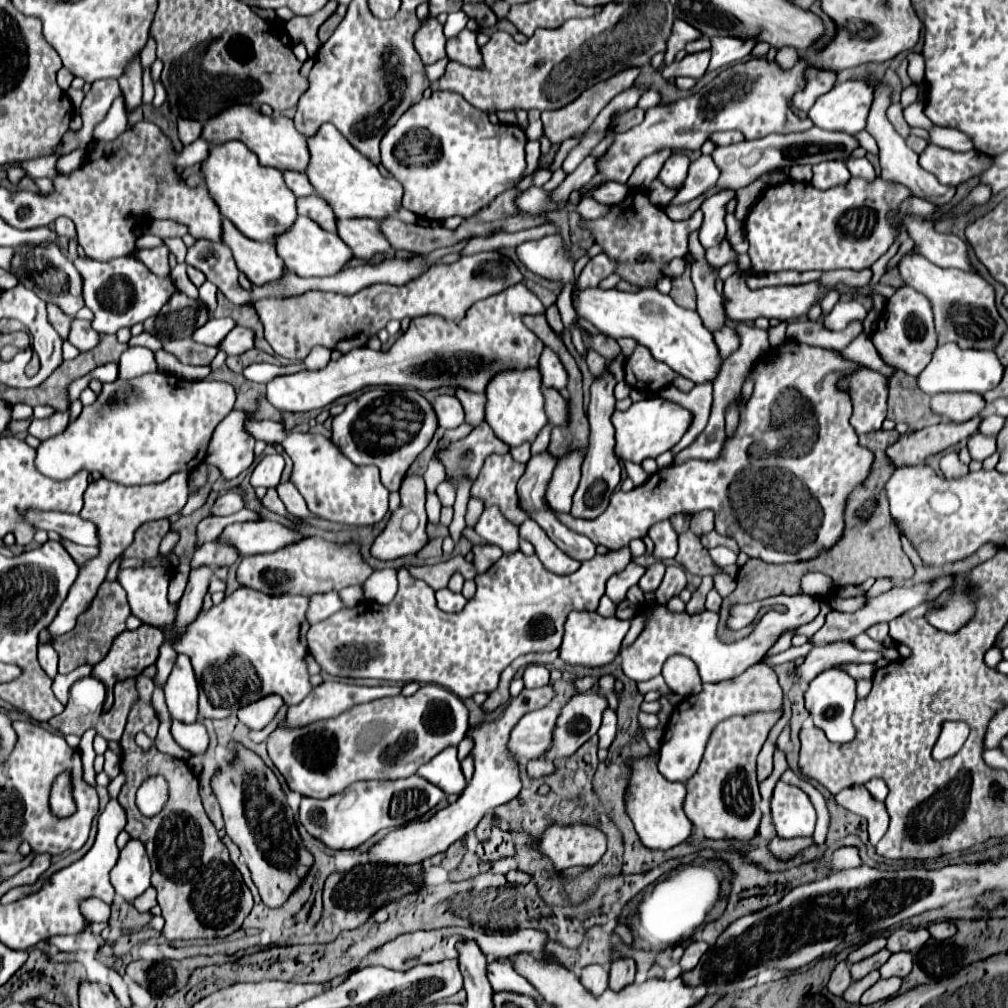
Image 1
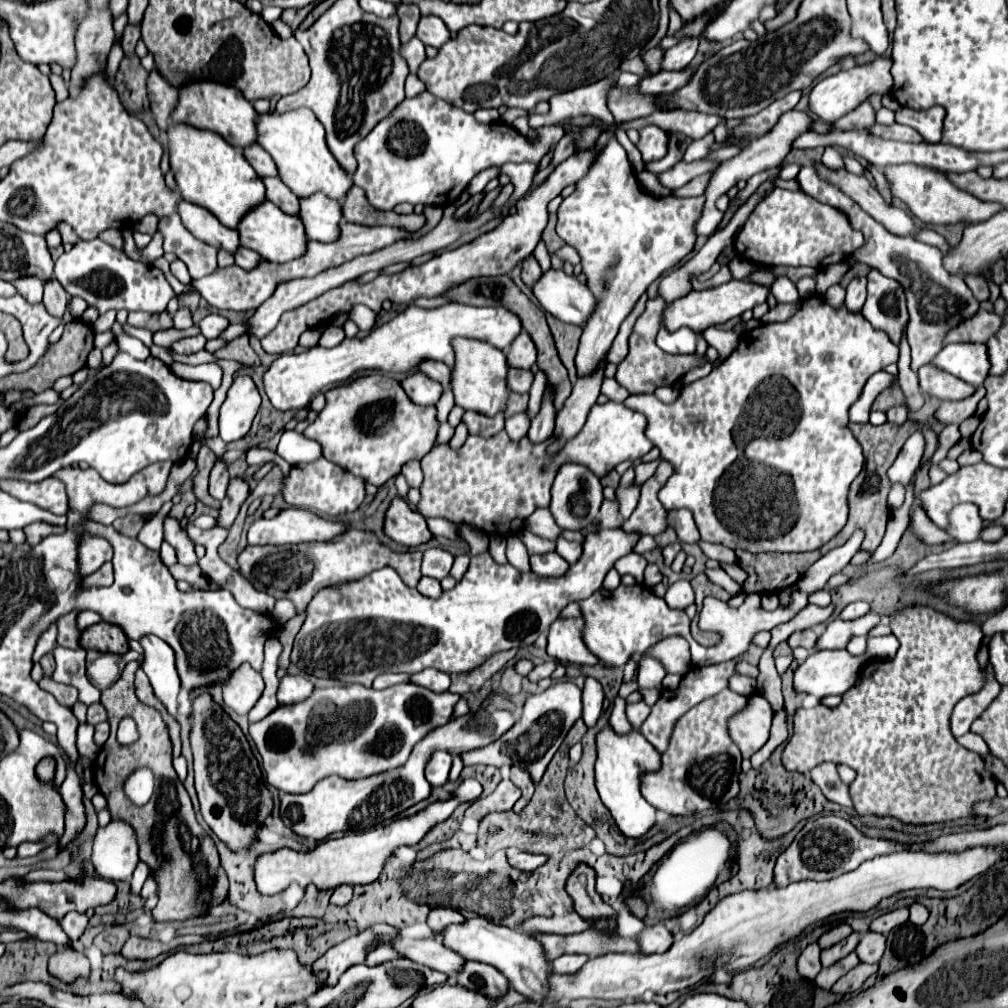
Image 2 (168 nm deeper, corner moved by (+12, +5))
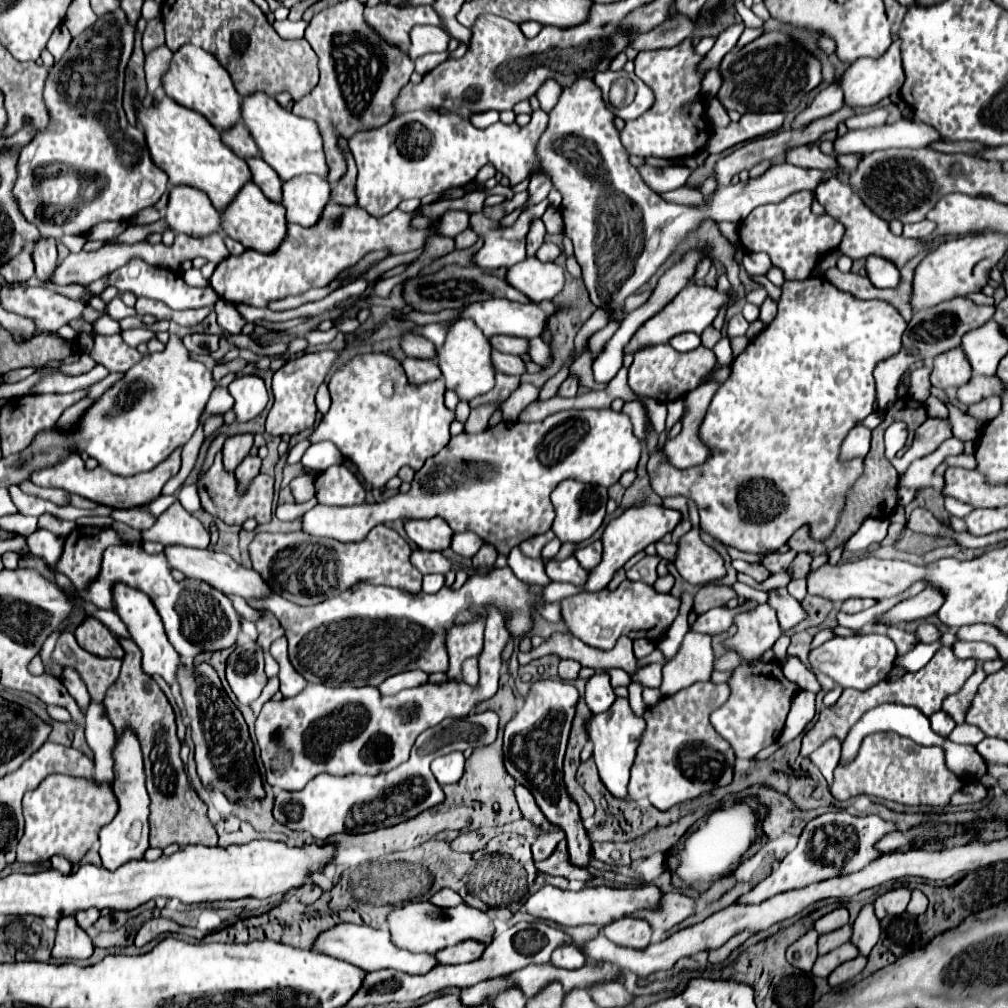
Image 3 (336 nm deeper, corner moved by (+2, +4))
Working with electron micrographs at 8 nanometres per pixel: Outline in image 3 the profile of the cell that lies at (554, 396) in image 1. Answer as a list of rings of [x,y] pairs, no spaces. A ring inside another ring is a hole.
[[[491,351],[491,363],[495,367],[495,371],[507,373],[507,375],[521,375],[525,371],[525,363],[521,357],[515,355],[503,355],[499,351]]]

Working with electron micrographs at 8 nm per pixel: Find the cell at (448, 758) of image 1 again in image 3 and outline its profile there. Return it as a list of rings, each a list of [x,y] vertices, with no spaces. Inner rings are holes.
[[[451,751],[447,755],[437,757],[431,763],[431,771],[433,771],[435,779],[439,781],[439,785],[459,781],[459,777],[463,775],[463,761],[465,761],[465,757],[461,751]]]

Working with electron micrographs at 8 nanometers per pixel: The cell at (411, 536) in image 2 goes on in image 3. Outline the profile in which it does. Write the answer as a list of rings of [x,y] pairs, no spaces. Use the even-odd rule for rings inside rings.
[[[433,517],[429,521],[405,521],[409,539],[423,551],[443,551],[451,545],[453,531],[447,521]]]

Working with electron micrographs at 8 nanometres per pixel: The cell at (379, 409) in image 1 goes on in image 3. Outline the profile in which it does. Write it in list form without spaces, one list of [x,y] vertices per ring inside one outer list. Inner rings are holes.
[[[363,353],[345,361],[341,367],[335,369],[331,377],[329,393],[331,393],[331,409],[323,415],[321,423],[315,427],[309,439],[311,443],[317,441],[335,443],[341,455],[359,467],[363,479],[373,489],[383,487],[391,477],[397,475],[397,471],[403,465],[421,469],[427,457],[439,453],[439,449],[443,449],[449,443],[449,427],[455,421],[455,411],[443,405],[443,395],[445,395],[443,379],[411,385],[407,381],[407,375],[403,373],[401,363],[387,353]]]

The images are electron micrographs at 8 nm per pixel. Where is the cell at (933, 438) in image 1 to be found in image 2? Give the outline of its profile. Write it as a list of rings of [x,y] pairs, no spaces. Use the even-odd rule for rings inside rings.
[[[979,388],[979,390],[975,390],[973,396],[969,396],[965,400],[959,400],[959,402],[943,402],[937,408],[937,412],[935,412],[935,420],[941,422],[943,426],[961,424],[963,420],[967,420],[969,416],[975,414],[977,404],[979,404],[979,400],[983,396],[985,396],[985,388]]]

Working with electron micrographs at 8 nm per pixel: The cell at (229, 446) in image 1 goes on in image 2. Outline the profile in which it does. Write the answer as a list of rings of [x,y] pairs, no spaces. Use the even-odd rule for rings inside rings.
[[[239,376],[227,392],[227,400],[219,410],[219,438],[235,442],[243,438],[259,410],[261,396],[249,376]]]

